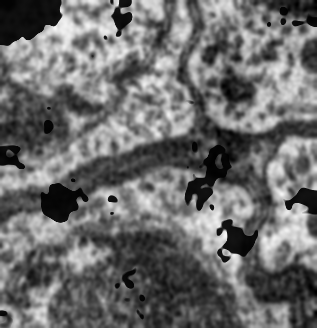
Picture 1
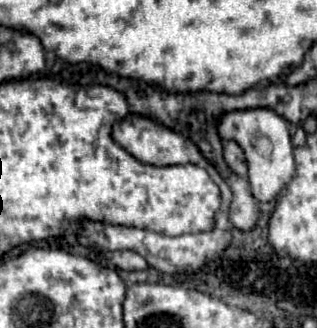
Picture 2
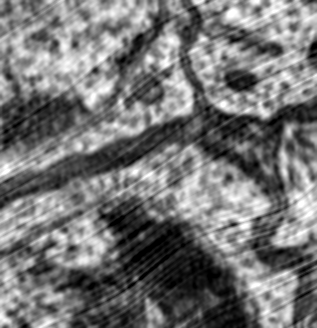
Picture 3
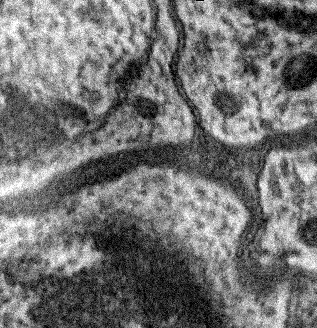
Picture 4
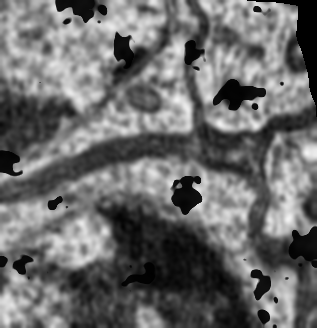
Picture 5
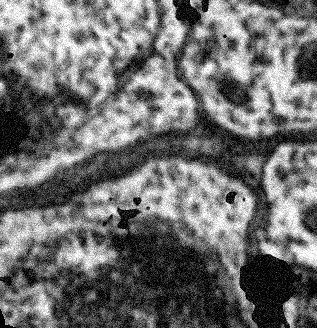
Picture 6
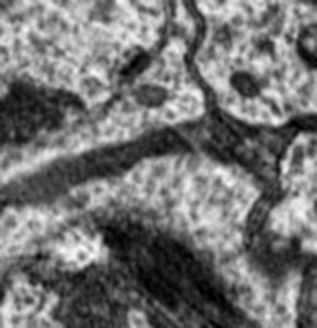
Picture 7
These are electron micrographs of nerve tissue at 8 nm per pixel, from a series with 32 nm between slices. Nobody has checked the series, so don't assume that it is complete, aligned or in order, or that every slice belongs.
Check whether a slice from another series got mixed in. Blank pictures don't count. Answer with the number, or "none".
2

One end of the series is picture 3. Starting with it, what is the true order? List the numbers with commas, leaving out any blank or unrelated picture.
3, 5, 7, 4, 6, 1

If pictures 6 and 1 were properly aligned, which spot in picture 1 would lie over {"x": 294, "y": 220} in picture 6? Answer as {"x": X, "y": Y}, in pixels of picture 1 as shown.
{"x": 301, "y": 220}

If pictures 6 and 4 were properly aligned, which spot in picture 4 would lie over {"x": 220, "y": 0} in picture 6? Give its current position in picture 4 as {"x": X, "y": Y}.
{"x": 210, "y": 7}

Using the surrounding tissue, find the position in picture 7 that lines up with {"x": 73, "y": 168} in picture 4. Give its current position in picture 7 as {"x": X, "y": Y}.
{"x": 77, "y": 159}

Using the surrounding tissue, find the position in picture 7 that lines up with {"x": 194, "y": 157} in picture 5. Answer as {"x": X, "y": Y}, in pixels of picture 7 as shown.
{"x": 200, "y": 141}

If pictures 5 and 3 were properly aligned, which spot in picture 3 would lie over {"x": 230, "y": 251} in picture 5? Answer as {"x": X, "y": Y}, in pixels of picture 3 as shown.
{"x": 221, "y": 251}

